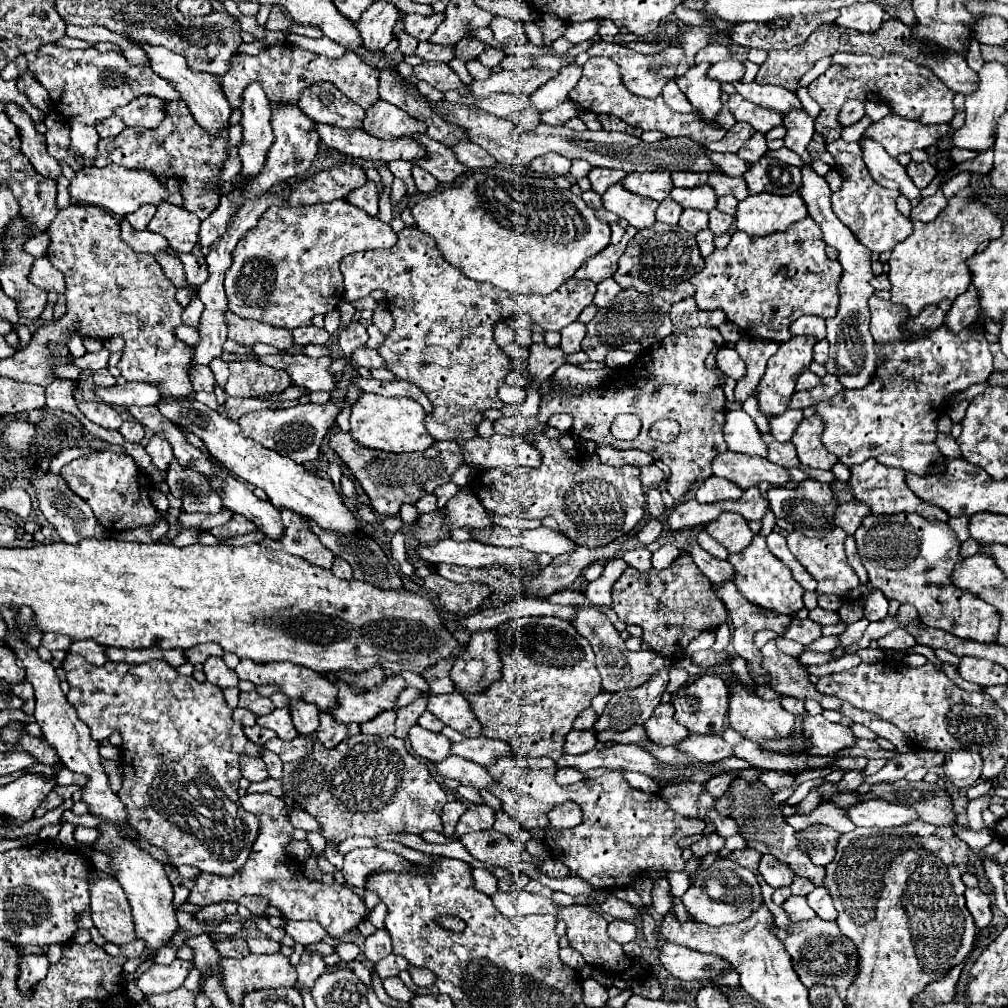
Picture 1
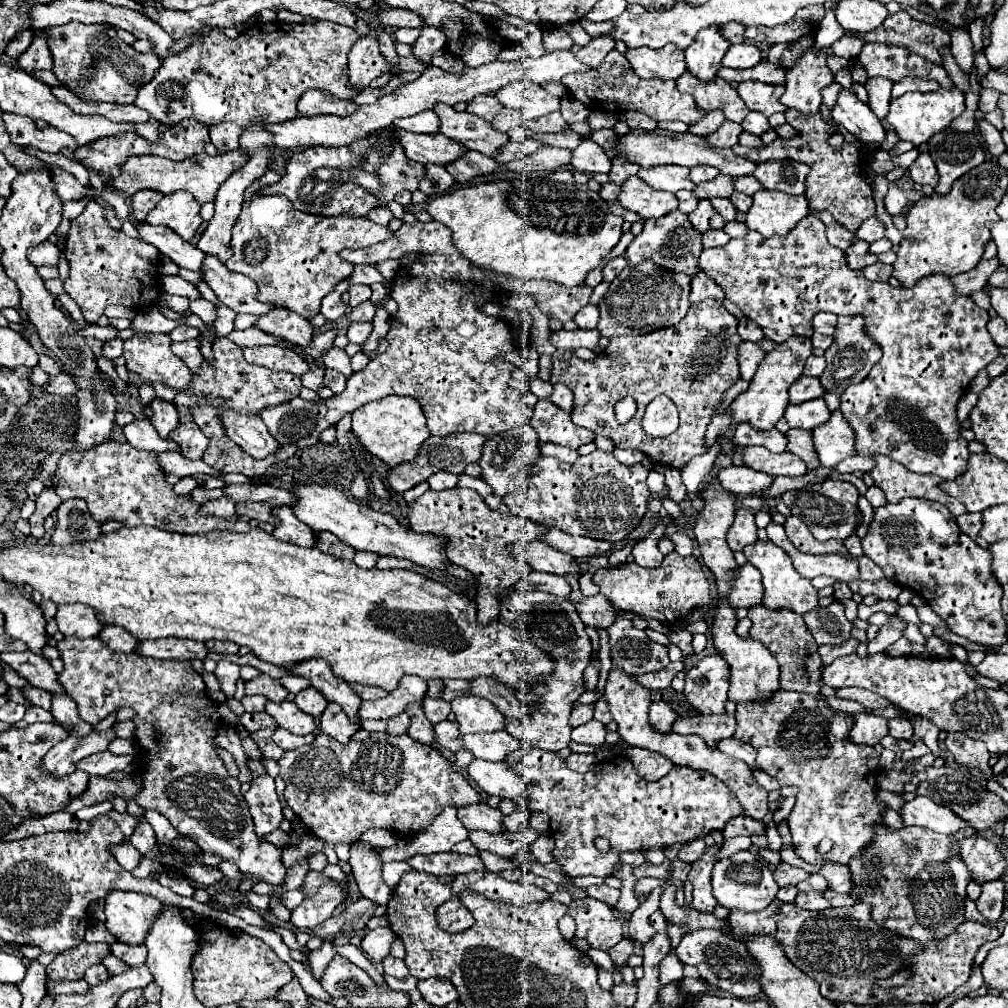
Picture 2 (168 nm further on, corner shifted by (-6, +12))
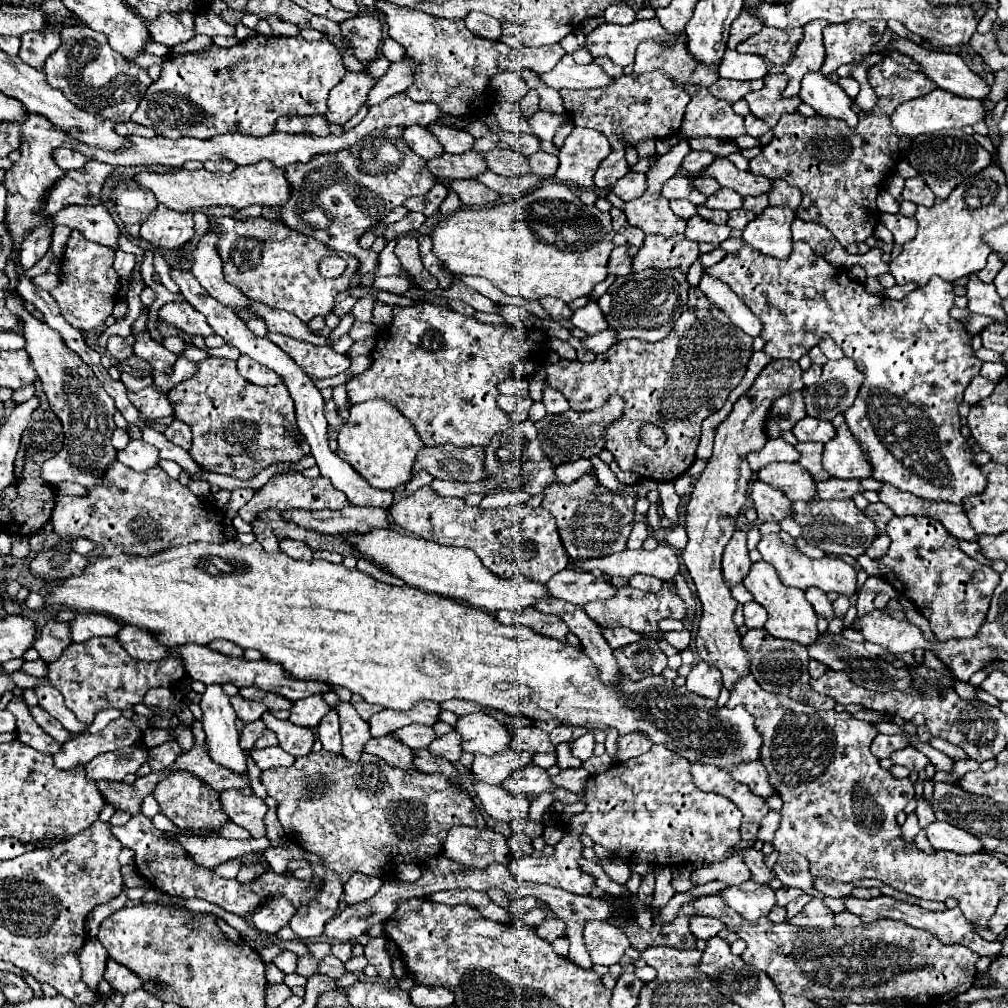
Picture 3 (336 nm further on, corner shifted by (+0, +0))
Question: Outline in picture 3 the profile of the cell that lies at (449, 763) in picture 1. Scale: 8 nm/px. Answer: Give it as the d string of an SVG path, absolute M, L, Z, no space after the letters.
M475 779L473 789L477 793L477 799L481 801L481 807L497 821L509 823L513 819L529 815L529 801L525 797L511 795L501 785L487 785Z

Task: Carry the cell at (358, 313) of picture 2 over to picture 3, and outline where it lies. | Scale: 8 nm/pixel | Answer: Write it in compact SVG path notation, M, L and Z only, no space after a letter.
M367 295L367 297L359 299L359 301L355 303L355 307L351 309L353 317L355 317L357 321L371 321L371 311L373 311L373 301L375 301L375 297L371 297L371 295Z

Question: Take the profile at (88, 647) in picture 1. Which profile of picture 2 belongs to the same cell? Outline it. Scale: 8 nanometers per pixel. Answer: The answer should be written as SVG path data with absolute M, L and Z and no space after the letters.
M107 625L99 637L103 639L103 643L109 643L109 647L113 651L123 651L123 653L133 653L137 651L137 645L139 645L139 639L135 639L129 631L125 631L123 627L119 625Z

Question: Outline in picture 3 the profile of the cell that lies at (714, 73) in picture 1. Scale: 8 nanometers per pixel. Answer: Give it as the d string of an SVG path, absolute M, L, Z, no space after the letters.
M727 49L723 61L719 65L719 77L735 79L735 81L751 81L761 79L767 75L767 65L759 55L751 53L737 53Z

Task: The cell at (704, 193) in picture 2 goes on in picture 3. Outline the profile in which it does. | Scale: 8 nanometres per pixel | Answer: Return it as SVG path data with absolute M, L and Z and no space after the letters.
M719 189L711 197L707 197L707 201L703 205L709 209L733 211L733 209L741 209L741 201L743 201L741 195L737 195L733 189Z

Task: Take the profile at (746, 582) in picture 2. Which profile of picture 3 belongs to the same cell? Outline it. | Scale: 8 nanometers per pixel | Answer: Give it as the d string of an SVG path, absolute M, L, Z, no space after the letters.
M749 601L743 603L743 615L745 615L745 625L749 629L753 627L763 627L767 621L767 611L757 603L757 601Z

